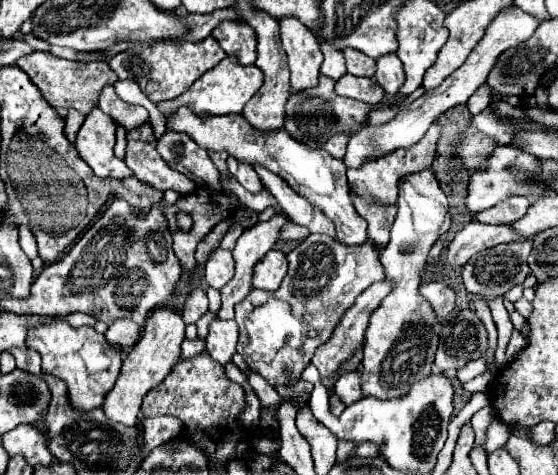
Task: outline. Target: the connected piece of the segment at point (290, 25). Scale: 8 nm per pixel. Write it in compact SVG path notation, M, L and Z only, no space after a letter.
M281 17L281 43L289 57L291 69L291 91L301 91L317 85L319 65L323 53L319 49L319 39L309 31L297 17Z

